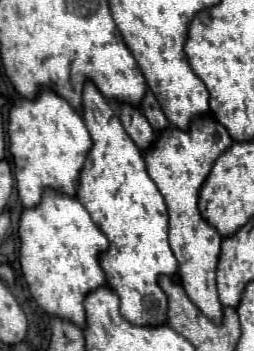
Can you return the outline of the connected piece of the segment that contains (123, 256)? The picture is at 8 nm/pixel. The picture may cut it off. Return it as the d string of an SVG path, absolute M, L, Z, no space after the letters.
M86 81L82 91L82 117L92 137L92 149L86 157L86 167L82 167L82 175L78 175L76 199L86 207L92 221L102 229L102 233L110 241L108 249L100 253L100 267L106 273L106 283L118 293L120 313L124 319L128 319L134 325L162 325L166 323L168 303L164 291L158 287L158 275L178 273L178 261L168 245L168 213L162 193L146 173L142 151L126 135L120 117L114 117L114 107L90 81Z

